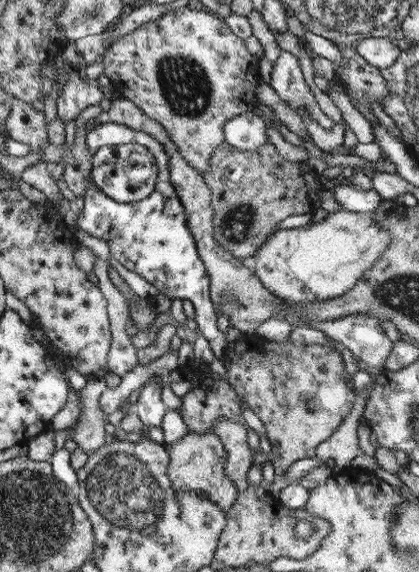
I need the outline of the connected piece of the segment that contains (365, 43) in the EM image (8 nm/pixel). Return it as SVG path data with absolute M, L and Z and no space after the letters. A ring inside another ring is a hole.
M391 37L363 39L354 46L369 64L378 69L391 67L403 52L398 39Z

